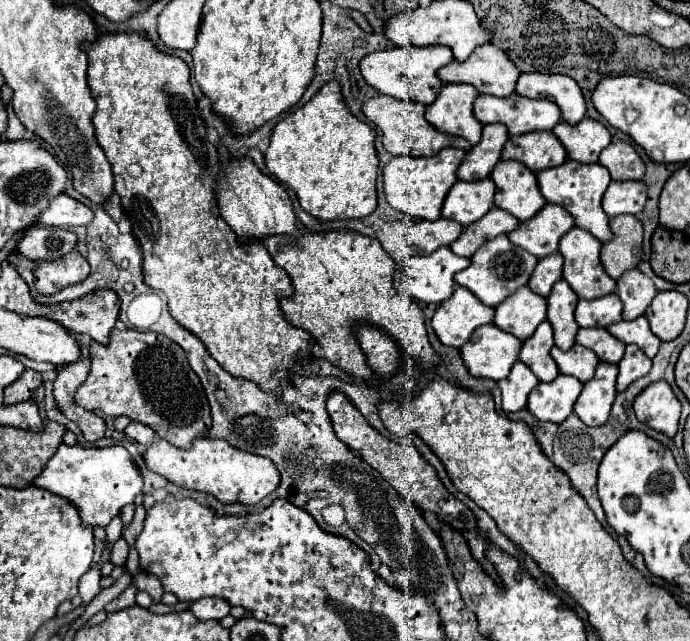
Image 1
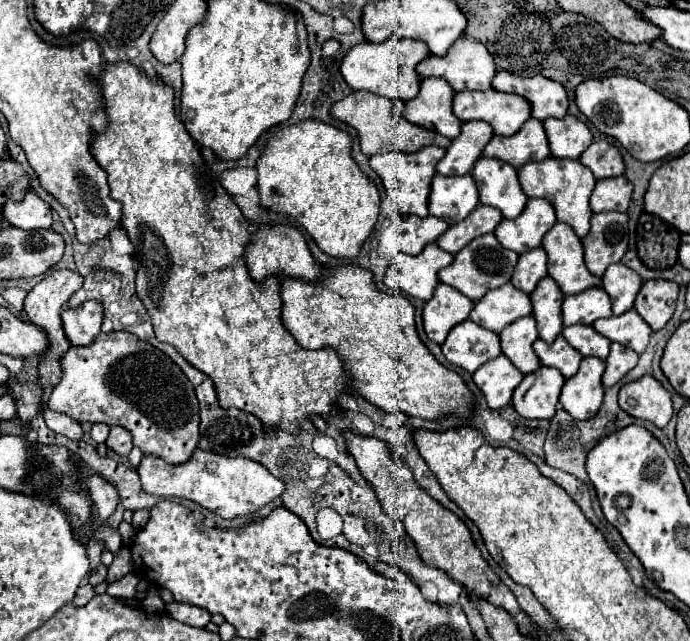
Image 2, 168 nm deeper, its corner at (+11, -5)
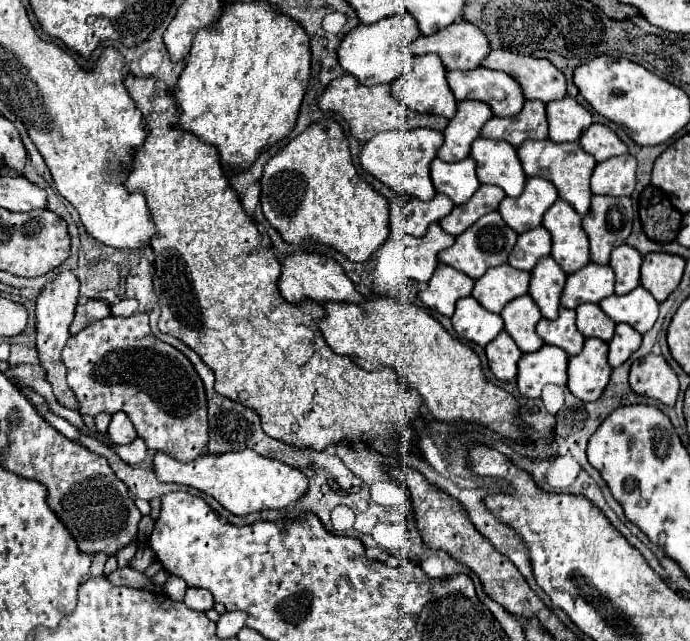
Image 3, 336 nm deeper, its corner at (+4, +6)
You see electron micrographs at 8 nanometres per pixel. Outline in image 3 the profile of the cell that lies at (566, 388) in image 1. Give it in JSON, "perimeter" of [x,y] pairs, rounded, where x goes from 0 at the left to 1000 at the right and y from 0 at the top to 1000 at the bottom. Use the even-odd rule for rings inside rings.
{"perimeter":[[[787,537],[778,549],[758,552],[752,562],[749,602],[761,621],[781,621],[790,599],[822,599],[822,549]]]}

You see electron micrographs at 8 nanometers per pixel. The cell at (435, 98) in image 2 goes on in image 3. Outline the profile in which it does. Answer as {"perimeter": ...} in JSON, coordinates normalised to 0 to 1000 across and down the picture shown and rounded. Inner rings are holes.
{"perimeter":[[[619,84],[619,87],[601,87],[599,90],[599,106],[578,119],[575,125],[567,128],[570,147],[590,162],[596,172],[601,175],[613,175],[613,178],[633,178],[633,181],[645,181],[645,184],[657,184],[662,175],[662,156],[657,150],[657,144],[651,140],[651,131],[645,125],[645,106],[636,94],[636,87],[630,84]]]}

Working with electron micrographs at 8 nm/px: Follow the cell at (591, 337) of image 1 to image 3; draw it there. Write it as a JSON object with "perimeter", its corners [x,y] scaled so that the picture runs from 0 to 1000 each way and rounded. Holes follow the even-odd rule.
{"perimeter":[[[842,474],[833,484],[836,484],[836,512],[845,524],[862,524],[877,534],[886,530],[891,502],[877,487],[871,487],[865,474]]]}

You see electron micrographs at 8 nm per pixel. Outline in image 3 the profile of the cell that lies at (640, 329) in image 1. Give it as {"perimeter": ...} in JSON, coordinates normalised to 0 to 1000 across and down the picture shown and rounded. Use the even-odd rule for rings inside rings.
{"perimeter":[[[929,446],[903,462],[886,459],[874,465],[868,477],[888,502],[906,502],[917,509],[926,521],[935,521],[949,505],[955,490],[952,468],[943,462],[943,456],[932,452]]]}

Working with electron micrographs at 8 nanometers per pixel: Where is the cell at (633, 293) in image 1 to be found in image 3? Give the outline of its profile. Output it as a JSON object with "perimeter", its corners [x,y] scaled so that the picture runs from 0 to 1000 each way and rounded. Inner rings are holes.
{"perimeter":[[[903,381],[897,387],[888,387],[883,415],[891,421],[891,459],[909,459],[917,449],[926,446],[926,418],[929,418],[929,396],[912,384]]]}

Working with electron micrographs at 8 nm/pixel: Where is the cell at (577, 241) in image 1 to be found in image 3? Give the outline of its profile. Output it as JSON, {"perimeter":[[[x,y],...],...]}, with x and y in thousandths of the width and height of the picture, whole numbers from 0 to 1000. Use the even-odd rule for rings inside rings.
{"perimeter":[[[807,312],[787,337],[787,353],[796,359],[804,381],[804,409],[819,427],[845,418],[854,402],[854,374],[842,356],[842,337],[828,318]]]}

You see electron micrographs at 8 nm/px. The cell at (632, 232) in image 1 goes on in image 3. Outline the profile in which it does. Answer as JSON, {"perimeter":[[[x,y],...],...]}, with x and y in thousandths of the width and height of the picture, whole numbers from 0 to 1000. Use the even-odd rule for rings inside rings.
{"perimeter":[[[857,306],[857,331],[845,337],[845,359],[857,378],[857,406],[883,412],[883,396],[914,365],[917,324],[909,306]]]}

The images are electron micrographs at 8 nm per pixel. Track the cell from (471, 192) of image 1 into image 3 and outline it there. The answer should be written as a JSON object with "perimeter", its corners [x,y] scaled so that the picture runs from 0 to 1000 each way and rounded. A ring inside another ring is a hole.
{"perimeter":[[[683,243],[654,256],[630,246],[625,253],[625,281],[630,296],[651,306],[659,318],[674,318],[694,293],[688,250]]]}

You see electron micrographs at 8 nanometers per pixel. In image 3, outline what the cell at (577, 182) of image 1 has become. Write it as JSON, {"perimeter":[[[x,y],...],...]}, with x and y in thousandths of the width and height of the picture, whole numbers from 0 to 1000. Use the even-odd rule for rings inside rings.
{"perimeter":[[[764,218],[764,225],[755,225],[749,231],[749,243],[752,243],[764,275],[784,275],[784,278],[801,284],[813,312],[825,315],[842,337],[848,337],[854,331],[854,318],[857,318],[854,278],[857,278],[865,253],[851,237],[845,237],[845,231],[839,231],[836,222],[807,225],[801,218]]]}

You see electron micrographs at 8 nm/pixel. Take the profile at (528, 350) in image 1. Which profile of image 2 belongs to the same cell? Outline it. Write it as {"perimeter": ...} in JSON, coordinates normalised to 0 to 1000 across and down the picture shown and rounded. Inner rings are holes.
{"perimeter":[[[774,495],[751,498],[748,504],[736,507],[725,523],[728,551],[759,585],[783,576],[783,560],[771,544],[771,535],[777,529],[780,529],[780,513],[777,513],[777,498]]]}

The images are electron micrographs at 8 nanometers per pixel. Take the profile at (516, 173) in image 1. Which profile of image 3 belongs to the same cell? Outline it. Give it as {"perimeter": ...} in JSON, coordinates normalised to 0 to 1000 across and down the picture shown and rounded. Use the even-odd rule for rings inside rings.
{"perimeter":[[[694,212],[683,225],[683,246],[691,253],[691,278],[697,287],[726,290],[732,303],[743,309],[758,300],[764,275],[741,225]]]}

